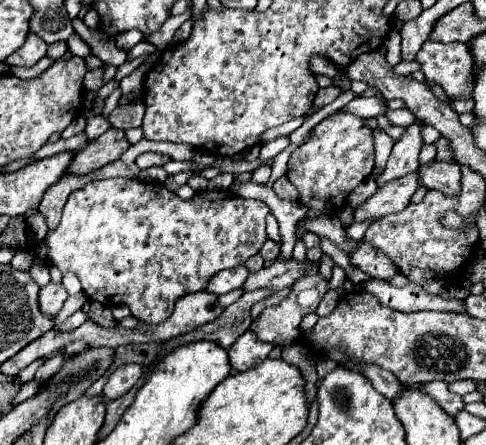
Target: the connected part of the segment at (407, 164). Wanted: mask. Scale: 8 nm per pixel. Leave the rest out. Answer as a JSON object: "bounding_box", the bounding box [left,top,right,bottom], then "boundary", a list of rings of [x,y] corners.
{"bounding_box":[378,119,424,185],"boundary":[[[416,119],[412,125],[406,127],[404,137],[394,143],[394,149],[390,153],[386,171],[378,177],[378,185],[384,185],[384,181],[390,181],[392,177],[402,177],[402,175],[414,173],[418,169],[420,147],[424,145],[420,129],[422,129],[420,119]]]}

